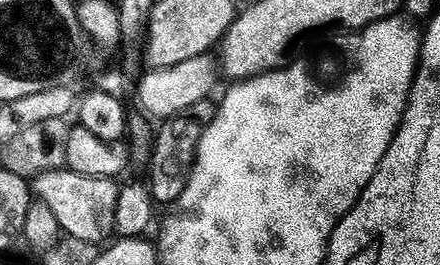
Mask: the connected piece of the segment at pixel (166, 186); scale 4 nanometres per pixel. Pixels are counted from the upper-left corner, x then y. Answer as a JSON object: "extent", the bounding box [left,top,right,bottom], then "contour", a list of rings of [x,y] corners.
{"extent":[147,98,216,204],"contour":[[[205,98],[199,100],[198,103],[188,105],[187,108],[183,108],[182,111],[169,118],[160,119],[153,135],[147,163],[147,169],[149,169],[147,185],[154,203],[172,204],[181,195],[193,167],[193,157],[199,140],[203,136],[207,124],[211,124],[216,111],[216,105],[209,98]]]}

